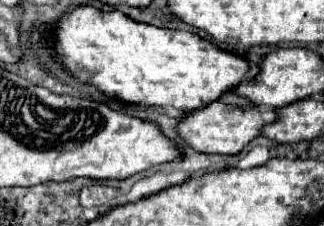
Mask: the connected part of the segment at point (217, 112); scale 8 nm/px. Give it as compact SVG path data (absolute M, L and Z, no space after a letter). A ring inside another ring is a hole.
M215 101L213 105L205 105L197 111L183 113L183 119L177 123L179 137L199 153L221 153L221 155L235 155L239 153L265 125L265 121L273 121L273 111L269 107L239 107L239 105L225 105Z

